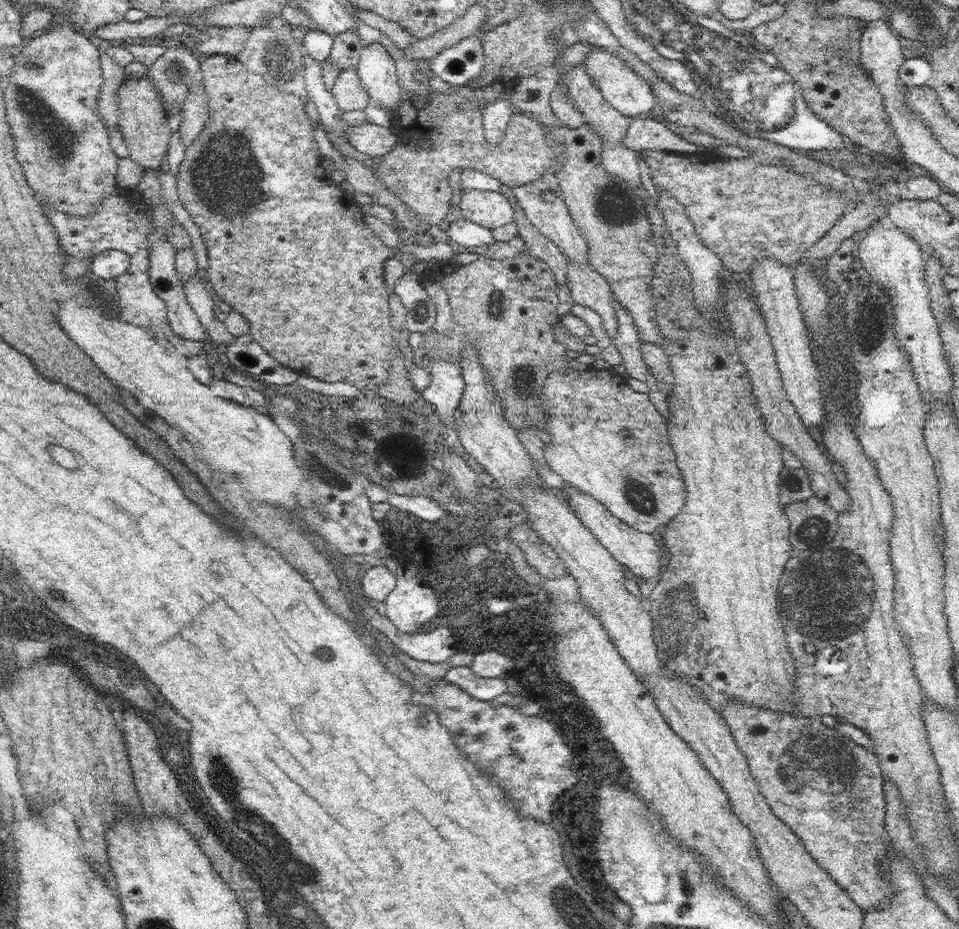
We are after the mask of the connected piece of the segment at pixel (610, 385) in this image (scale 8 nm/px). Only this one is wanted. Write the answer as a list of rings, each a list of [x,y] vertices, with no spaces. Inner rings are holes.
[[[611,368],[602,369],[599,372],[595,369],[582,370],[582,372],[579,372],[579,370],[550,372],[548,378],[546,378],[546,382],[544,382],[542,391],[543,408],[546,410],[546,416],[548,416],[549,422],[549,424],[546,424],[545,432],[547,432],[547,440],[542,442],[542,452],[549,467],[554,472],[557,472],[565,482],[574,486],[576,490],[584,494],[589,494],[592,498],[604,504],[605,508],[616,518],[624,522],[624,524],[648,534],[661,531],[682,510],[685,503],[686,489],[679,468],[677,467],[676,455],[670,442],[671,436],[668,435],[667,419],[656,409],[656,405],[652,402],[649,394],[642,394],[642,392],[632,390],[628,385],[628,377],[618,375]]]

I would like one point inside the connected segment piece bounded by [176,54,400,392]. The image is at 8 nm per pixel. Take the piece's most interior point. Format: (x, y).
(308, 275)

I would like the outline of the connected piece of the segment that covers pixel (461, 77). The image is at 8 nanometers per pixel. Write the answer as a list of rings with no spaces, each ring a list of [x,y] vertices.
[[[476,33],[443,49],[431,60],[431,70],[453,88],[462,86],[484,70],[485,54]]]

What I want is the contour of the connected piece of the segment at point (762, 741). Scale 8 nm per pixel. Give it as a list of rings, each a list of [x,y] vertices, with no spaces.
[[[729,696],[724,700],[720,715],[729,726],[735,744],[747,758],[753,779],[773,813],[792,828],[814,860],[850,893],[863,912],[886,906],[894,893],[892,885],[883,878],[880,867],[889,838],[885,829],[887,803],[882,787],[883,774],[876,755],[835,728],[825,726],[820,718],[808,718],[796,713],[782,714],[748,706],[731,700]]]

